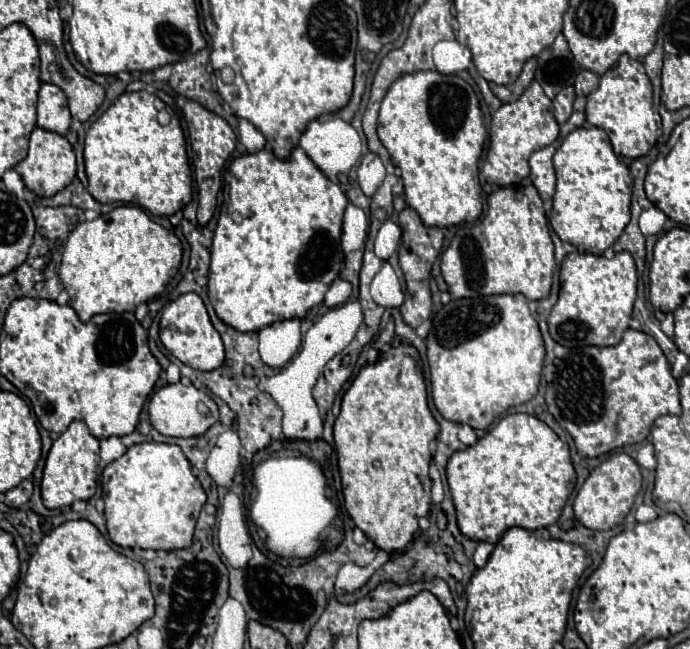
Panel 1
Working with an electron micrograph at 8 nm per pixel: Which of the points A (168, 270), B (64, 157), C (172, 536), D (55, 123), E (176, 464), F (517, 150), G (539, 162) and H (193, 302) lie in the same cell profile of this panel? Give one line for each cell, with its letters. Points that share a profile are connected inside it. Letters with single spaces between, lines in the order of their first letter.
A
B
C E
D
F
G
H

